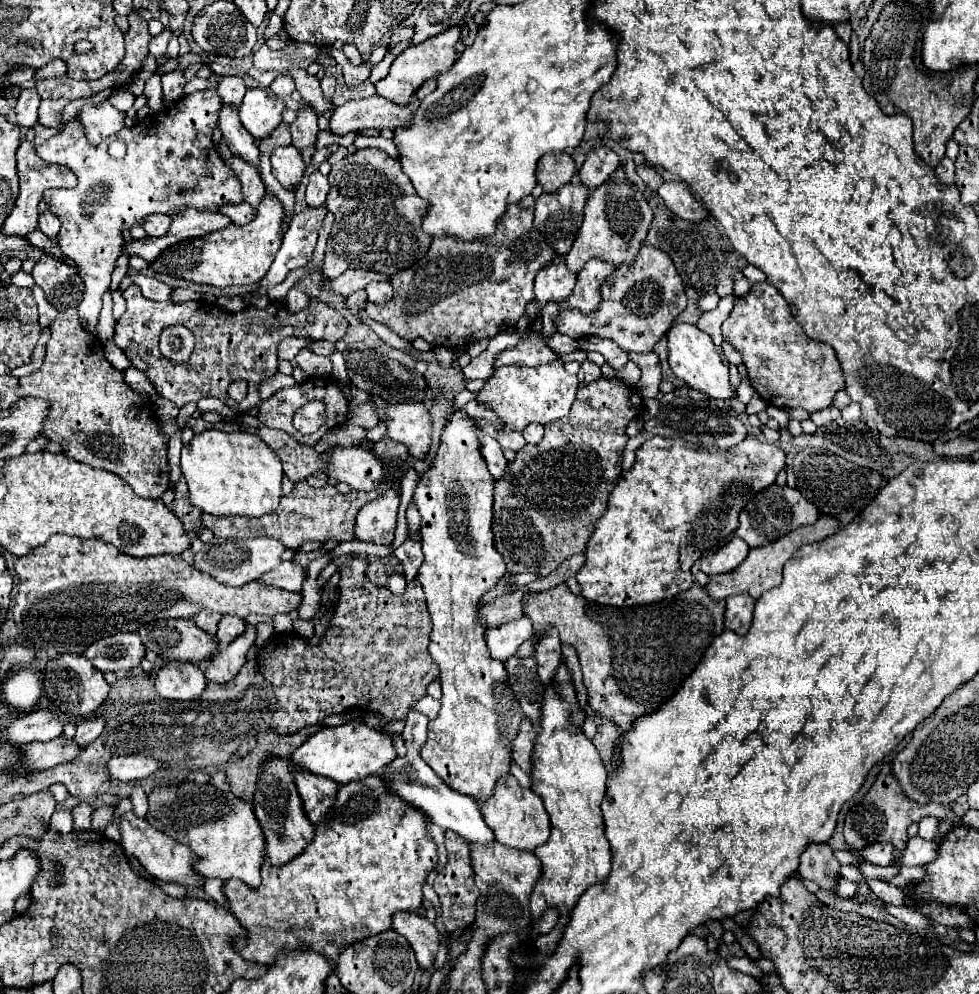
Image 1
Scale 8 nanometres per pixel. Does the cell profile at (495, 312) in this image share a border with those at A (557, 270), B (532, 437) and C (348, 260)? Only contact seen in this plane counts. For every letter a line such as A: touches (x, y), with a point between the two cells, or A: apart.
A: touches (538, 272)
B: apart
C: touches (415, 261)

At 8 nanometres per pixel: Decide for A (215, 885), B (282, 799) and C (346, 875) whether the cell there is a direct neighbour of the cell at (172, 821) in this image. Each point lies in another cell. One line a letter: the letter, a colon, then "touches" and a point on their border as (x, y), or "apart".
A: touches (214, 877)
B: touches (261, 828)
C: touches (247, 883)

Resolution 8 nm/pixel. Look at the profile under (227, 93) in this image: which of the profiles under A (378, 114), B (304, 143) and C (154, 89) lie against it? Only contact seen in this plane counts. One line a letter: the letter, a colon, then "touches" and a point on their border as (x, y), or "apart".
A: apart
B: apart
C: apart

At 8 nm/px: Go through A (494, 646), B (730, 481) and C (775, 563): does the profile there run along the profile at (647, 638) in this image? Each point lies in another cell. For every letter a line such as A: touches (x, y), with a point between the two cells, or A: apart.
A: touches (532, 624)
B: touches (635, 605)
C: touches (711, 597)

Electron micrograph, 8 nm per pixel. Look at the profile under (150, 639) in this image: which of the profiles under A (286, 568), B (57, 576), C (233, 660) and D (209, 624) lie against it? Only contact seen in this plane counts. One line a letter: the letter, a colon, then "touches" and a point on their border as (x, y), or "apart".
A: apart
B: touches (164, 618)
C: touches (210, 656)
D: touches (202, 630)

